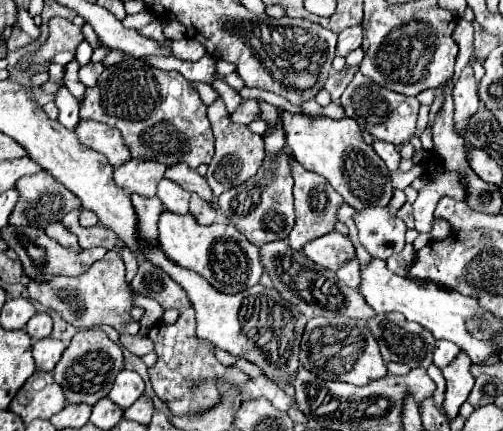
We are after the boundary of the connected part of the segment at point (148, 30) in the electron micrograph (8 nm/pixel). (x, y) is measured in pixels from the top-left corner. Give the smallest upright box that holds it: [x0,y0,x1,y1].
[139,21,164,43]

